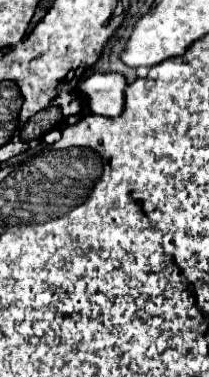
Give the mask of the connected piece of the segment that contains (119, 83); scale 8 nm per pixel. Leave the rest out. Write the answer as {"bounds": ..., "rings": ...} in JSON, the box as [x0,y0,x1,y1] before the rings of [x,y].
{"bounds":[79,73,125,117],"rings":[[[93,73],[87,81],[79,85],[81,97],[91,113],[103,117],[117,117],[125,103],[125,77],[119,73]]]}

